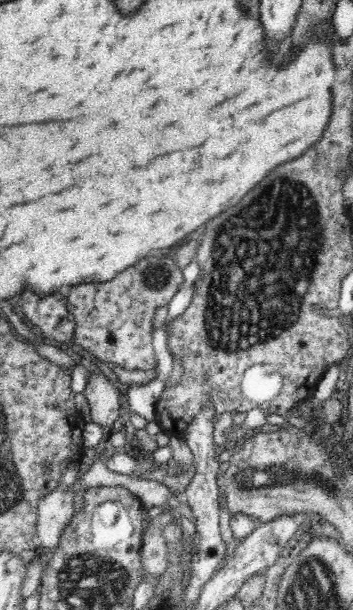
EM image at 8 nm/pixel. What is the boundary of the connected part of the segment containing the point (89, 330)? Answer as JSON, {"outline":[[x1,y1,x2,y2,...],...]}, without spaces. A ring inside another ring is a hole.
{"outline":[[146,257,126,267,118,279,73,286,66,301,75,319,72,340,103,362,128,370,152,371,156,365,152,315,156,305,169,303,182,283,182,275,183,272,170,257]]}

